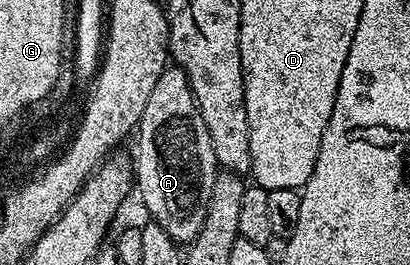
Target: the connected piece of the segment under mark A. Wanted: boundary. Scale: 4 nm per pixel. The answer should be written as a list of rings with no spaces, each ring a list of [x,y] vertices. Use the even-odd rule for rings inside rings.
[[[176,65],[166,66],[155,81],[143,117],[135,131],[135,187],[149,210],[148,218],[158,223],[179,245],[189,245],[204,227],[213,186],[219,174],[211,133],[203,125],[191,85]]]

